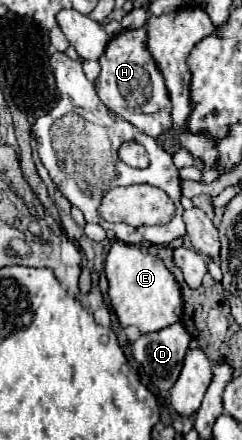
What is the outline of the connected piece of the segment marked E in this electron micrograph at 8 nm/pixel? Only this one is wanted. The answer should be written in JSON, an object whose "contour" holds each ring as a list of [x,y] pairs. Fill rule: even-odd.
{"contour":[[[115,242],[105,258],[105,274],[109,280],[109,298],[123,328],[137,326],[141,332],[157,332],[175,322],[181,322],[181,286],[159,256],[145,254],[139,246]]]}

